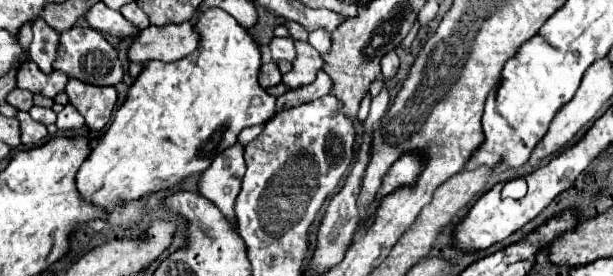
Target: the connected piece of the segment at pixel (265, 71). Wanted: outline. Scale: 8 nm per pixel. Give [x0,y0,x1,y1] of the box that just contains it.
[260,61,282,89]

